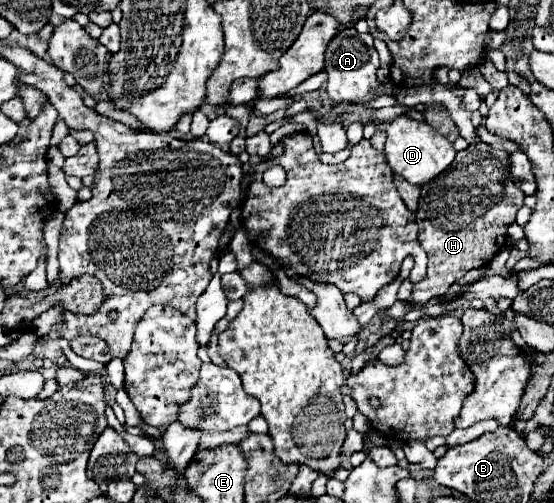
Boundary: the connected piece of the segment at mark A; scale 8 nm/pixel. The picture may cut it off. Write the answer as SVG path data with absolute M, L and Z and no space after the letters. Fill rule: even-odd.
M354 27L342 29L332 43L328 45L326 51L326 73L328 73L328 83L326 91L334 101L370 101L376 99L372 91L380 87L376 79L376 71L380 67L378 53L374 49L374 39L370 33L358 33Z

